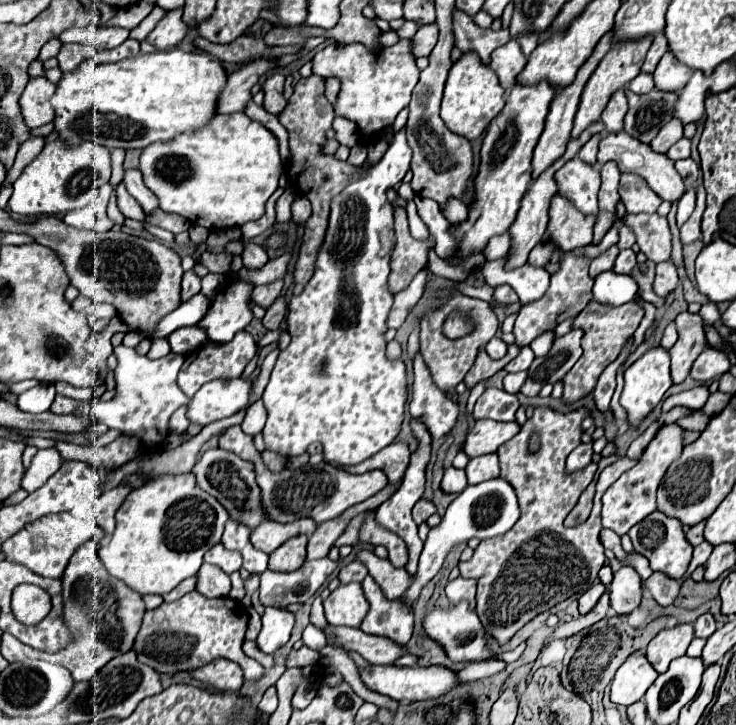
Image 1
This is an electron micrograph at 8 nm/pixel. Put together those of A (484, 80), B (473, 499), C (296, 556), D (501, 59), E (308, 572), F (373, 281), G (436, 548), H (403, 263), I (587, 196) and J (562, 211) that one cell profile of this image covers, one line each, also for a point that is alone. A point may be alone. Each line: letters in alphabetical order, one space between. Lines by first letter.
A
B G
C
D
E
F
H
I
J

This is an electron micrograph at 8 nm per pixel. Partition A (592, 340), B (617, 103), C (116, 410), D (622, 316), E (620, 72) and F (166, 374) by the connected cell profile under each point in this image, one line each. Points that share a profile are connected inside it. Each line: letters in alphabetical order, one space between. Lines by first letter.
A D
B
C F
E

